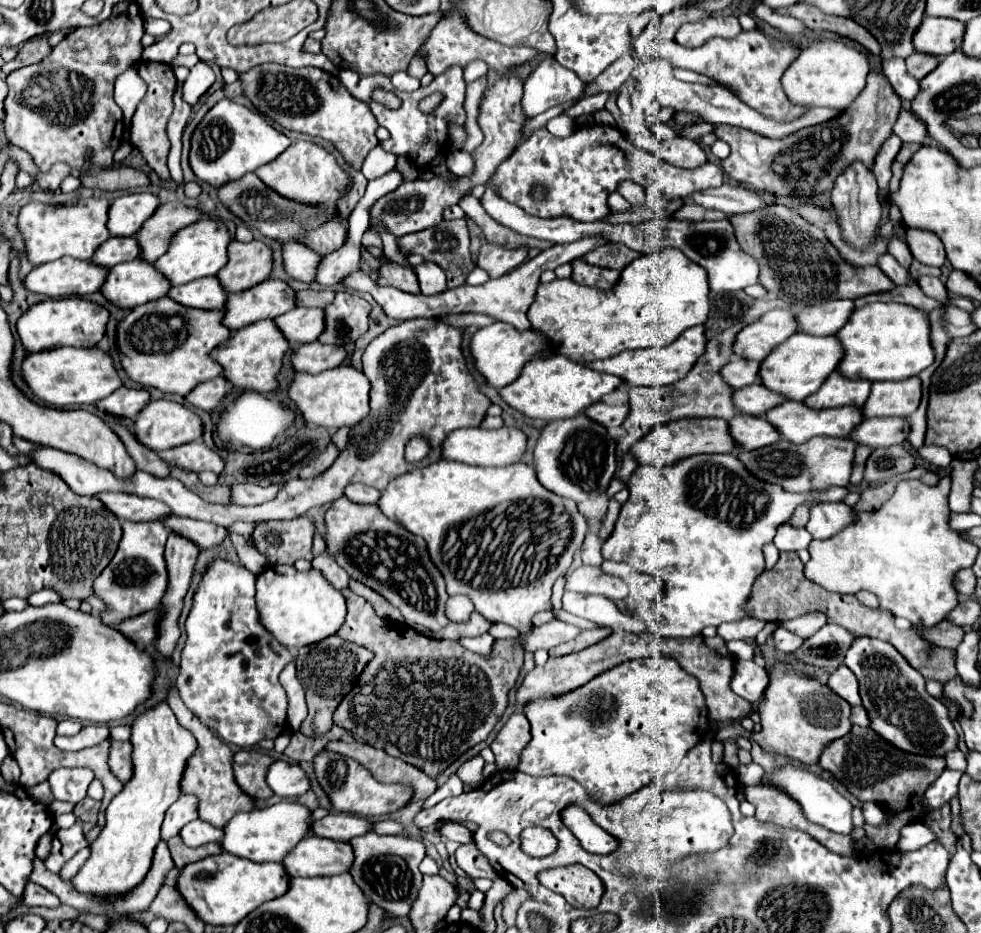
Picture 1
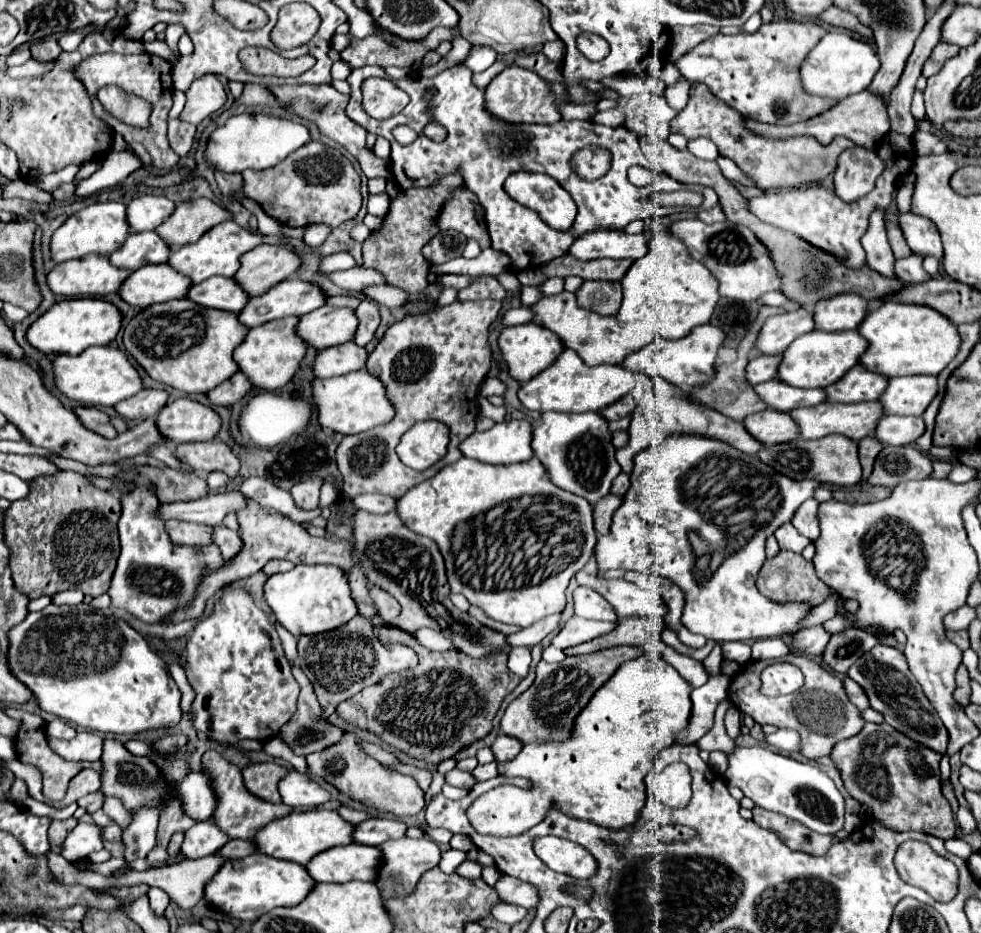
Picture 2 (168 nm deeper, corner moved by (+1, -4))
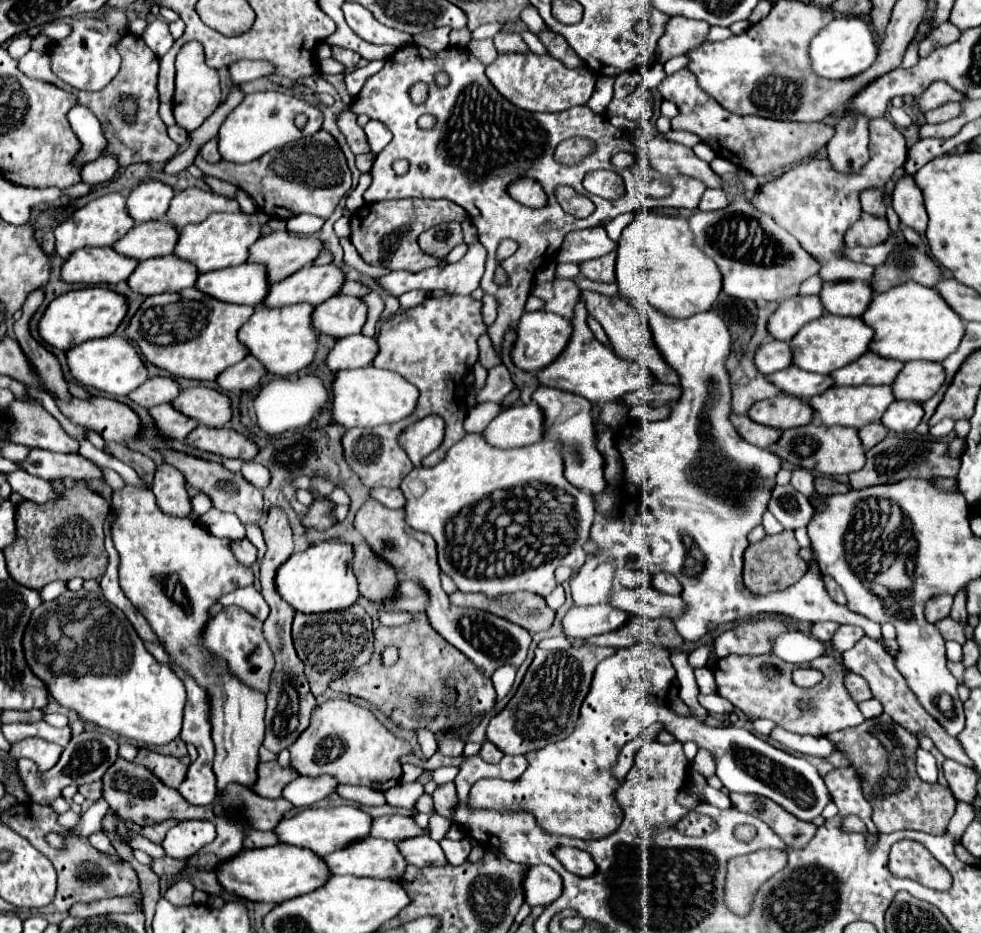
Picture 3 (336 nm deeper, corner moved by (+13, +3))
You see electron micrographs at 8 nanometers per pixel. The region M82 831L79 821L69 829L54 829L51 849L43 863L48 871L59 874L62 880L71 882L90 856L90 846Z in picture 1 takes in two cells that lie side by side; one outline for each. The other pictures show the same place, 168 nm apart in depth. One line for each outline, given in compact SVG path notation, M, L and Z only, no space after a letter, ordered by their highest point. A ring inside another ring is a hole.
M79 821L69 829L56 830L51 844L49 855L43 860L44 865L51 873L59 874L63 865L88 846L85 834L82 832Z
M86 846L86 848L78 851L72 859L69 859L62 867L61 871L59 871L59 876L62 880L66 880L71 882L72 878L76 876L78 871L82 865L84 865L85 861L90 856L90 846Z

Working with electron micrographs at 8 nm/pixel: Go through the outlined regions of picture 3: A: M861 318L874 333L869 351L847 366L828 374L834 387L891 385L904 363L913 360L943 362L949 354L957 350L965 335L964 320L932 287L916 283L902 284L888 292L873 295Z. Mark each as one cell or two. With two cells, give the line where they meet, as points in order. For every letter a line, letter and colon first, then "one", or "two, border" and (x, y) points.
A: two, border (869, 351), (873, 351), (884, 358), (898, 359), (903, 363)

